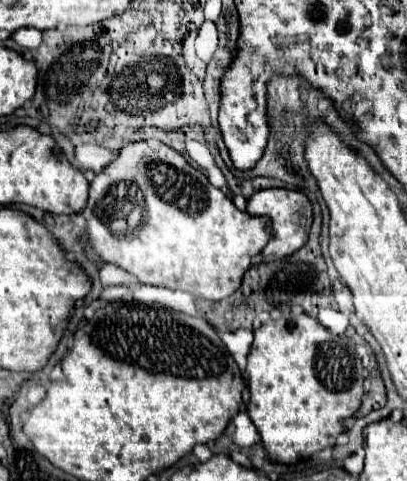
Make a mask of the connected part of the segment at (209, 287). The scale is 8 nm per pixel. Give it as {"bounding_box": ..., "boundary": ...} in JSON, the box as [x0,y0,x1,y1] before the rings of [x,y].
{"bounding_box":[83,140,271,302],"boundary":[[[157,140],[125,144],[117,158],[95,174],[89,184],[89,202],[83,216],[87,220],[91,248],[103,262],[131,272],[141,284],[185,290],[195,298],[215,302],[231,296],[239,288],[243,274],[251,266],[251,258],[257,256],[271,238],[269,218],[255,218],[247,212],[239,212],[201,170],[193,168],[177,150]]]}

